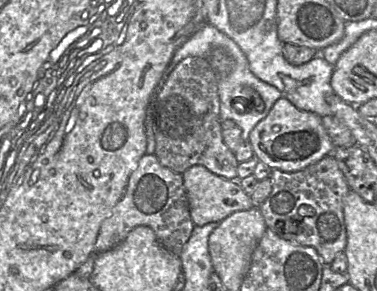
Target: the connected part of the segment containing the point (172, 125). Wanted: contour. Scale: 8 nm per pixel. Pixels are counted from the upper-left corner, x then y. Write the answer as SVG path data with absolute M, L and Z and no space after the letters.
M194 56L184 58L164 76L163 82L157 86L152 96L152 129L156 141L154 155L162 166L175 173L182 174L194 165L202 165L222 178L238 181L239 162L222 137L218 82L218 75L208 59Z

